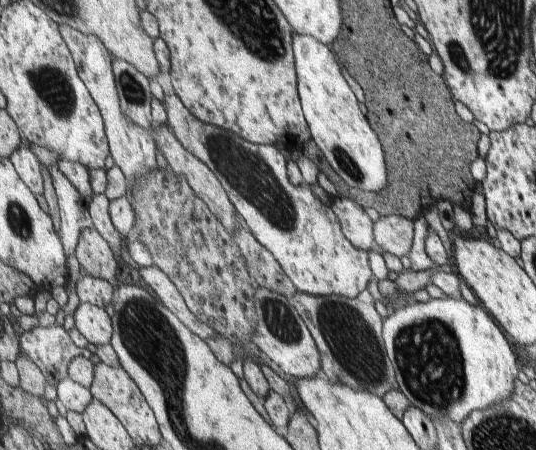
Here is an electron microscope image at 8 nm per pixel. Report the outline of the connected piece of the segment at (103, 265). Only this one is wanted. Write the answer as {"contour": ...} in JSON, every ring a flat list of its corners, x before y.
{"contour":[[86,228,80,236,75,255,82,272,108,280,115,288,118,287,118,261,114,255,115,249,110,242,102,237,95,228]]}

